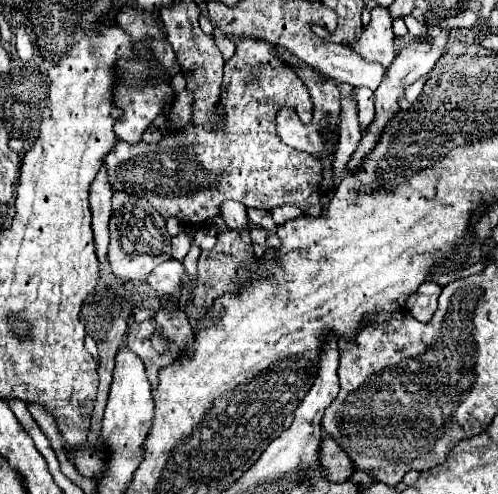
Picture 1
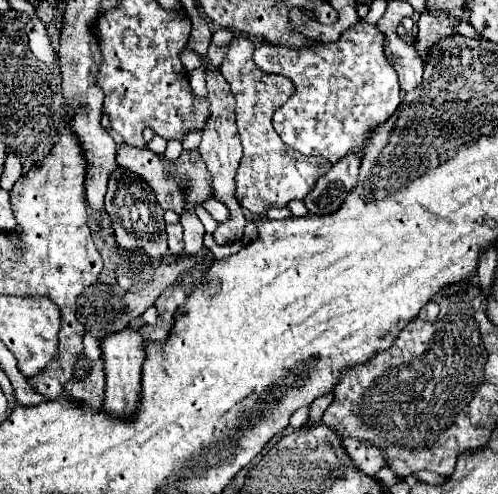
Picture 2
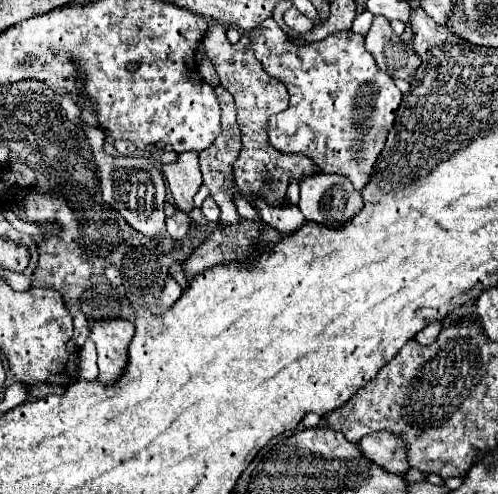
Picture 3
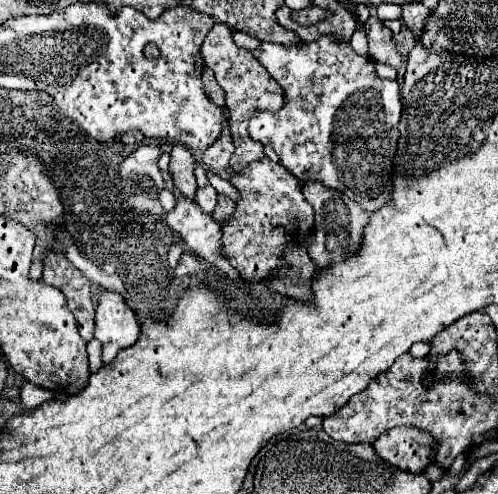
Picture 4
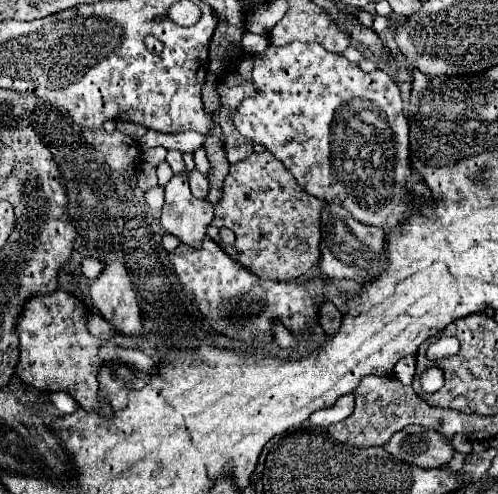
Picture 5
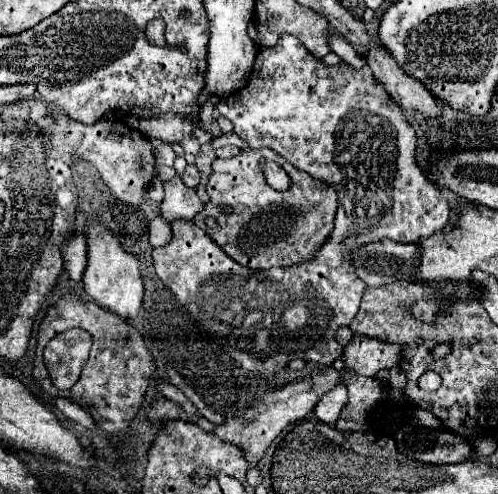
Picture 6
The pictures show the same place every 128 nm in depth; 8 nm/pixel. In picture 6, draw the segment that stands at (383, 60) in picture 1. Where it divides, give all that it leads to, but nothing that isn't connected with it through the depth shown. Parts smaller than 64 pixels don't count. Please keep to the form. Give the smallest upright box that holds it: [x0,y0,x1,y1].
[152,34,450,378]

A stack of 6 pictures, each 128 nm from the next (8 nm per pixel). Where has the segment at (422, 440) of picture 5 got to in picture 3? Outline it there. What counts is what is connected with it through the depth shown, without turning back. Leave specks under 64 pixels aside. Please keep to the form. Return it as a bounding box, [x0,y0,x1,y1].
[358,432,410,474]

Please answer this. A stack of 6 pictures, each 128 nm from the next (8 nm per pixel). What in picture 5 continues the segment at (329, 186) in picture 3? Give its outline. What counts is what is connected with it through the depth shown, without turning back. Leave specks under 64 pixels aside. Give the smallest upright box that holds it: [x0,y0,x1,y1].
[318,202,386,282]

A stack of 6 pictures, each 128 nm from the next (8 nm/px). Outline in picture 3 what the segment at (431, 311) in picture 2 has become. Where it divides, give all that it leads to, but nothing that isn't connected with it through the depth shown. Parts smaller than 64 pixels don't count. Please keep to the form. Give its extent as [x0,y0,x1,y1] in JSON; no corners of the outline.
[416,322,442,344]

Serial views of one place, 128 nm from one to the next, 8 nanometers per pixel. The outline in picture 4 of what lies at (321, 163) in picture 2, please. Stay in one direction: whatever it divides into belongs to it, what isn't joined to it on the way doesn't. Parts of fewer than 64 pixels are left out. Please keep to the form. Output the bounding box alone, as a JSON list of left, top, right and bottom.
[202,24,284,172]

